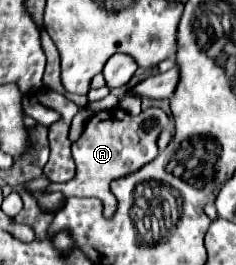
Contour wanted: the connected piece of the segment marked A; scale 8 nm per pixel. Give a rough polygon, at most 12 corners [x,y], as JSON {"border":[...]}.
{"border":[[109,109],[91,115],[73,143],[77,173],[46,193],[97,197],[157,157],[171,115]]}

